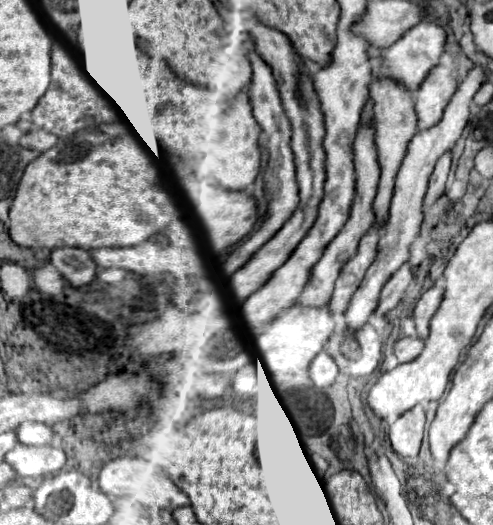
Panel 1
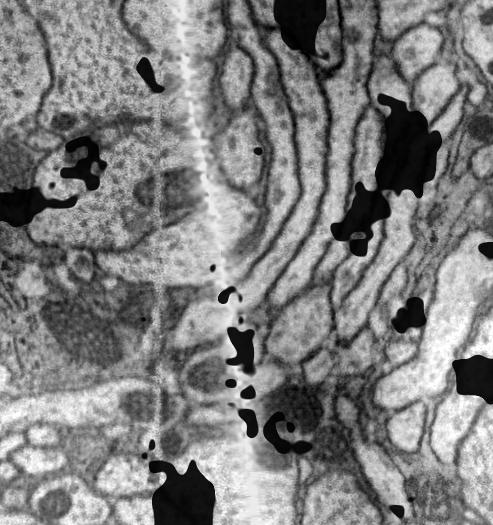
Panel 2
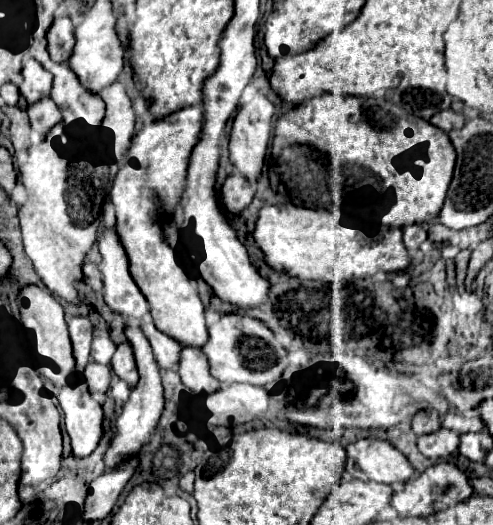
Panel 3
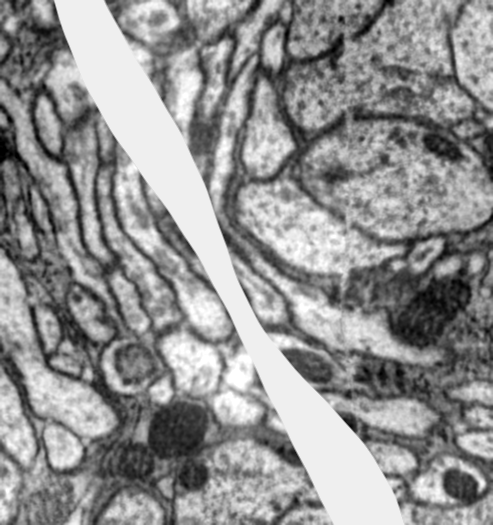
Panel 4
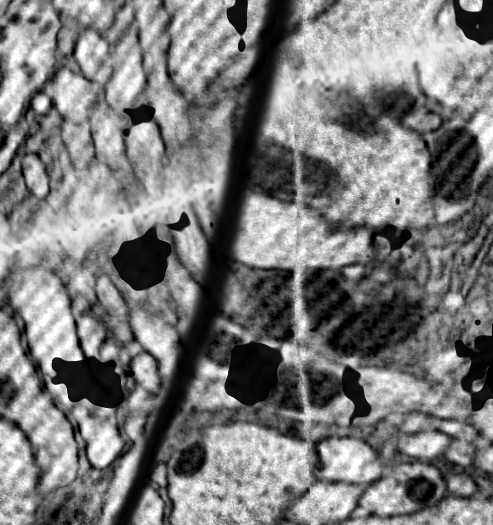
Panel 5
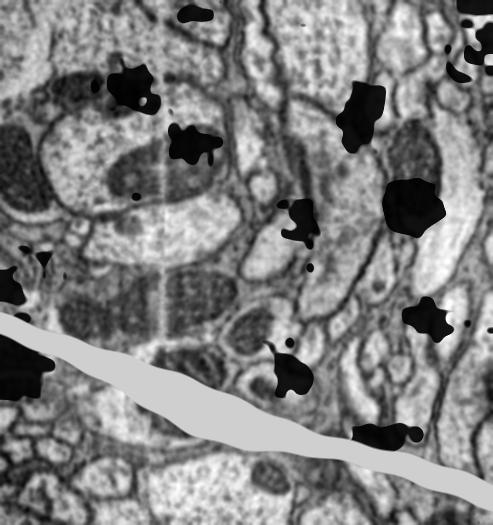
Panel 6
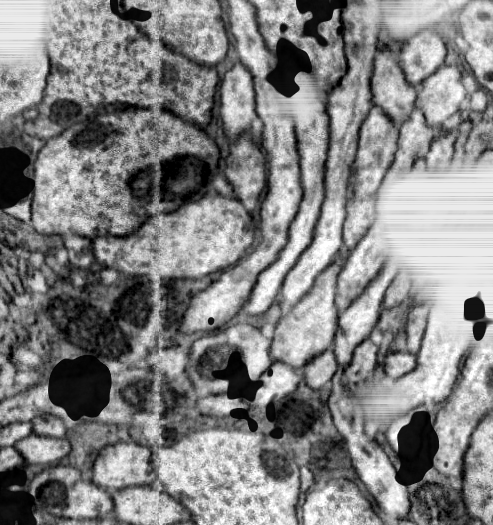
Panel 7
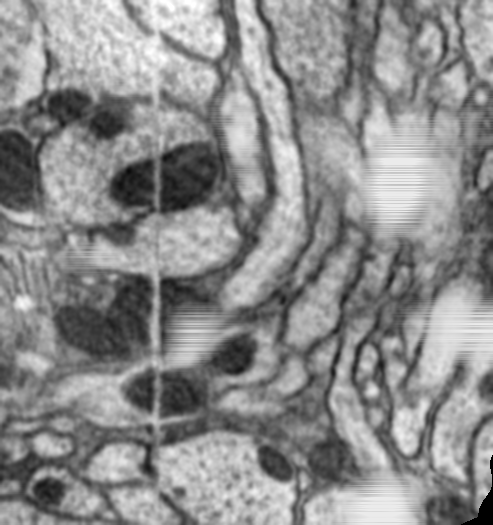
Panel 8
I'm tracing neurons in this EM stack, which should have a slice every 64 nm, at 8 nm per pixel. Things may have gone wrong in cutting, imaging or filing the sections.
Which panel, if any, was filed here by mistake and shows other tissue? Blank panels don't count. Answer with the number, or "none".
none

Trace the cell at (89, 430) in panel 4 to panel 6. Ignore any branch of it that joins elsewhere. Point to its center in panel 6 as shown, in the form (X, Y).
(454, 310)

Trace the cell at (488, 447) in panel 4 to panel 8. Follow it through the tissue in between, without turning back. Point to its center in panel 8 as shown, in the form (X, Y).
(48, 446)

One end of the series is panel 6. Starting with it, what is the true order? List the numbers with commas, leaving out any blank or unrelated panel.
6, 3, 8, 5, 7, 2, 1, 4

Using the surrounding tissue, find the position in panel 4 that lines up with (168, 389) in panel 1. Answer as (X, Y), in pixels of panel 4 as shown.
(353, 379)

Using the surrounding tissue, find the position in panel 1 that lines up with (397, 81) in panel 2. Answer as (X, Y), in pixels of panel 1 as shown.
(401, 81)

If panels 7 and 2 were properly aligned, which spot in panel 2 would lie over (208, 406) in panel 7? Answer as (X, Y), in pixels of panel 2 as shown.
(209, 415)

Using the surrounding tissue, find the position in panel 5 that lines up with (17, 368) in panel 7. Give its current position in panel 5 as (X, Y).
(459, 367)

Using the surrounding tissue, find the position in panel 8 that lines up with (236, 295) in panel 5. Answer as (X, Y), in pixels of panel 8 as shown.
(211, 306)

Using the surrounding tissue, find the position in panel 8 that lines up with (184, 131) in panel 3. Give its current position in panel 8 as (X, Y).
(308, 131)

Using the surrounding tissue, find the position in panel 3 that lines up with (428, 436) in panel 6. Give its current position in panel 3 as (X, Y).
(69, 447)

